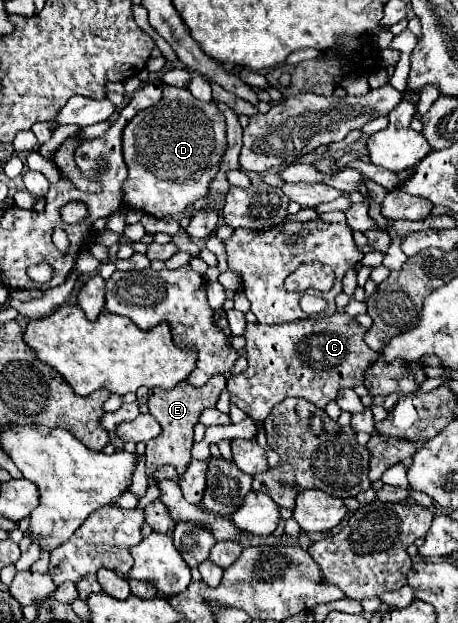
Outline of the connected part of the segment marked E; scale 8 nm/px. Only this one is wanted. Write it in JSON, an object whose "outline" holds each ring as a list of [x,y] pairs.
{"outline":[[[213,376],[205,386],[189,386],[185,380],[179,382],[175,388],[171,390],[149,390],[149,412],[155,416],[155,420],[161,424],[161,434],[157,438],[153,438],[147,444],[147,476],[151,478],[151,472],[157,466],[163,464],[173,464],[179,472],[179,476],[185,472],[189,460],[191,460],[191,446],[193,446],[193,428],[199,422],[199,416],[205,408],[213,408],[221,396],[225,388],[225,376]]]}

